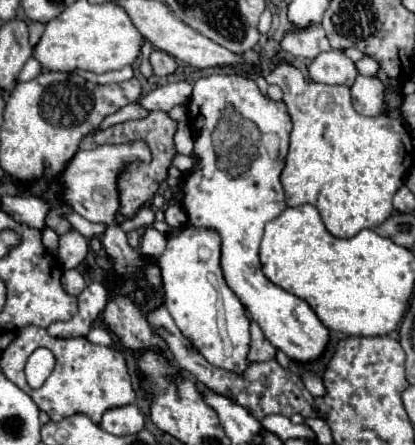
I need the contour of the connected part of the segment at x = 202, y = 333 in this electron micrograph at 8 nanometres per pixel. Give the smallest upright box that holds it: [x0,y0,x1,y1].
[157,225,249,371]

